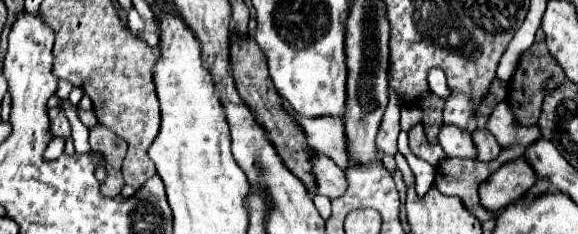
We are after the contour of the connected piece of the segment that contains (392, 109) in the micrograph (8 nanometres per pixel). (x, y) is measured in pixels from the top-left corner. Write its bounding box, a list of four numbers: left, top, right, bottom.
[376,89,400,155]

